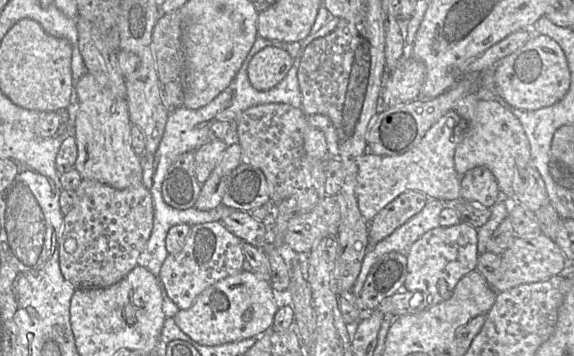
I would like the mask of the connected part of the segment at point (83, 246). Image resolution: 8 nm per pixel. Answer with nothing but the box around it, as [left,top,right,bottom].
[59,179,153,289]

